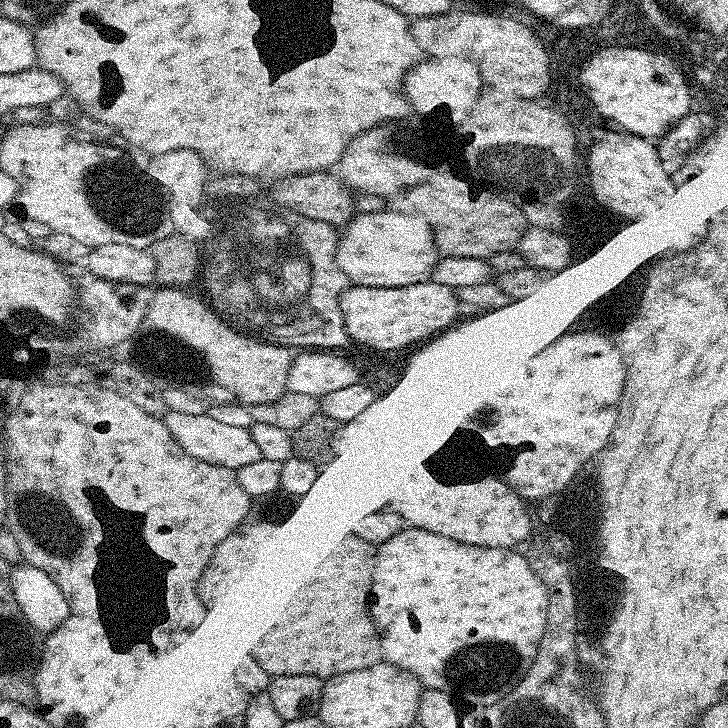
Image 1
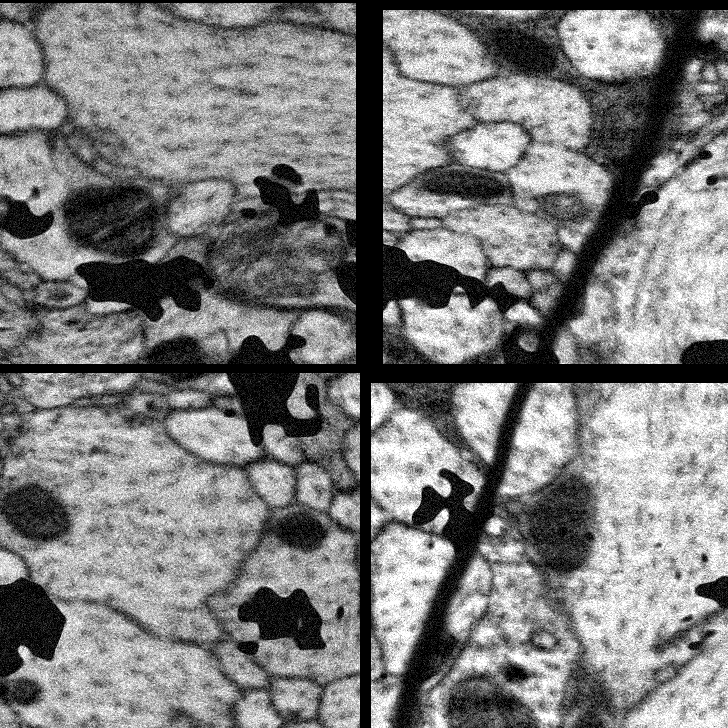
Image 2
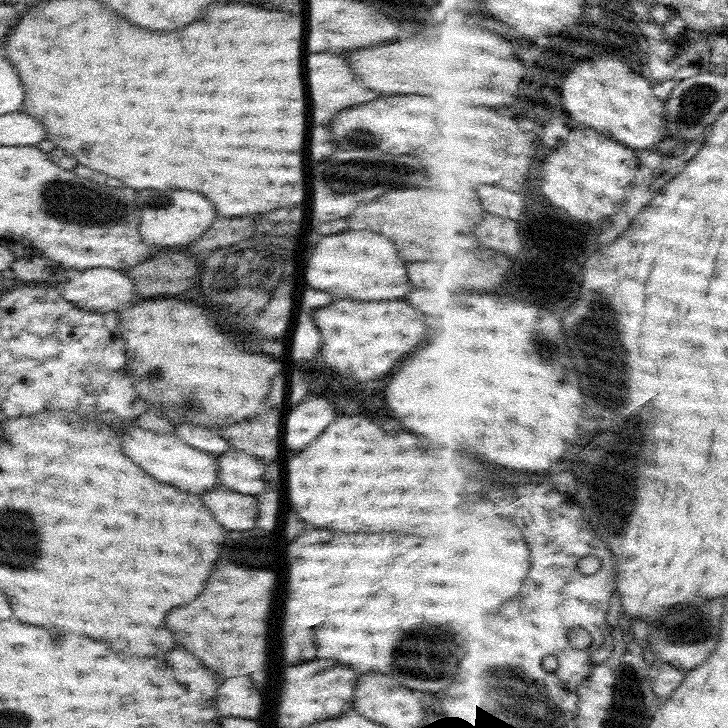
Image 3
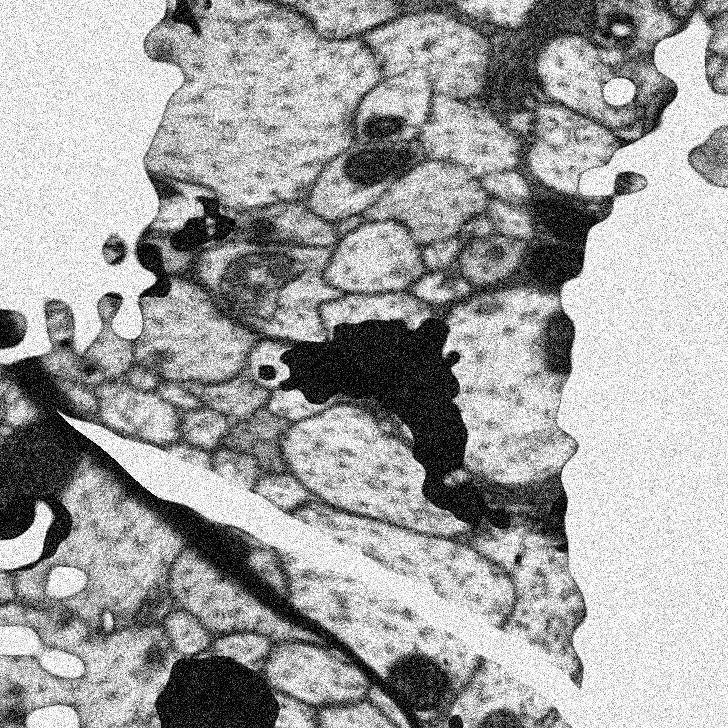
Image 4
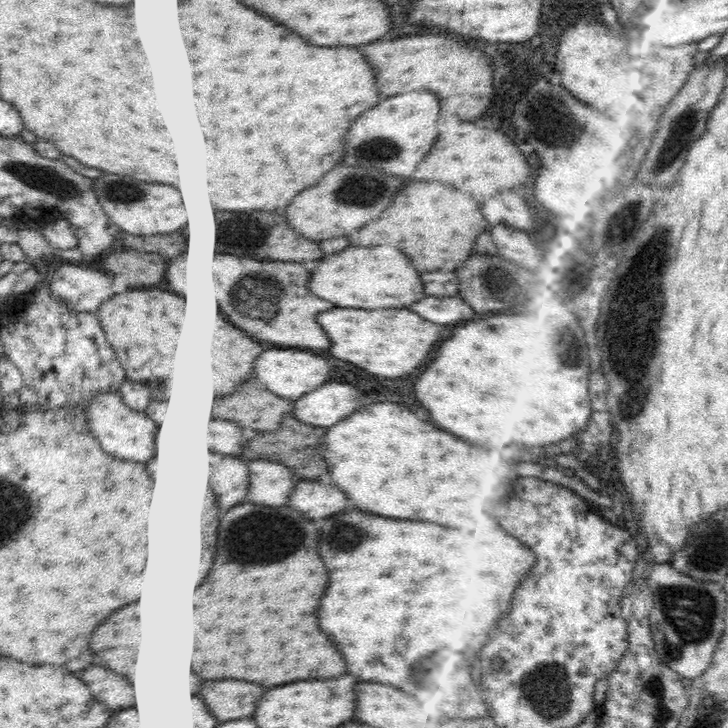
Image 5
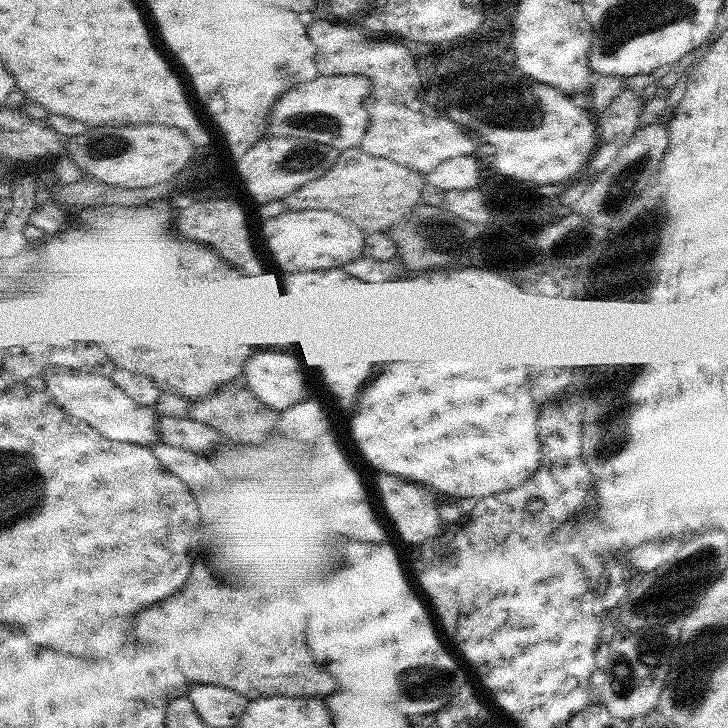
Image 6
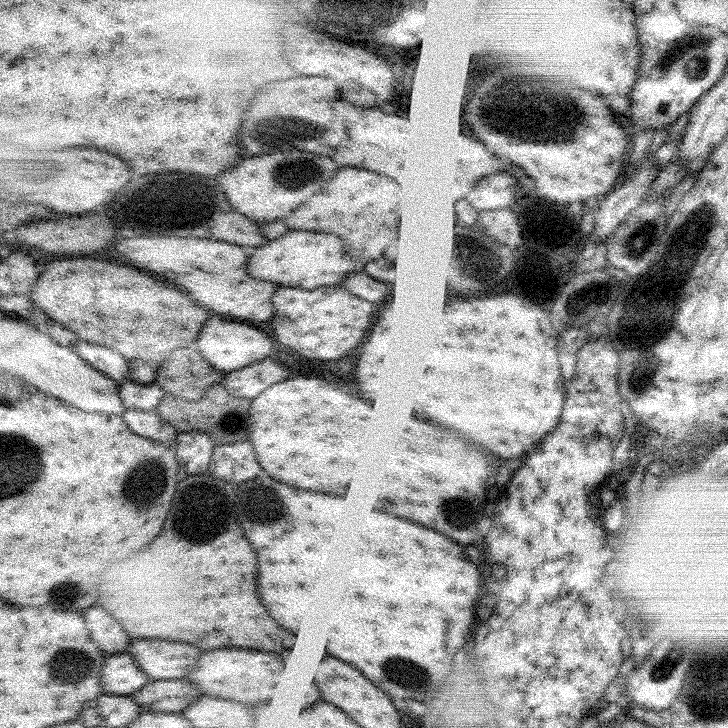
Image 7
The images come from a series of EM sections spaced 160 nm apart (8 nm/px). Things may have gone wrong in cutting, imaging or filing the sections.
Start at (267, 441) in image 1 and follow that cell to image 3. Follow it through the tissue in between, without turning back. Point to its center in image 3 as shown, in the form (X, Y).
(238, 472)

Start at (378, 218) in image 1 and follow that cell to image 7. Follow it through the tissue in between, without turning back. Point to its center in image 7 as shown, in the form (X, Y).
(301, 261)

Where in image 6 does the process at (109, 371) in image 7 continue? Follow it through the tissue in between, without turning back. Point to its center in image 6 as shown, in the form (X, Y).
(140, 389)

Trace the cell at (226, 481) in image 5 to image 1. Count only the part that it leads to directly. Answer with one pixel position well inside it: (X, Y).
(262, 477)

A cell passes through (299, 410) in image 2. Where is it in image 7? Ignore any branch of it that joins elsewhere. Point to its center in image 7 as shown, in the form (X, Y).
(183, 369)

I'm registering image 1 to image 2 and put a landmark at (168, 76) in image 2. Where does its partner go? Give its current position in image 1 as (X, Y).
(134, 42)

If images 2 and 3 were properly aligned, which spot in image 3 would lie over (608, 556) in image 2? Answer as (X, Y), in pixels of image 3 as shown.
(653, 532)

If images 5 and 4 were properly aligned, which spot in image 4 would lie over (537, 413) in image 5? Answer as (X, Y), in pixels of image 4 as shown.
(511, 441)

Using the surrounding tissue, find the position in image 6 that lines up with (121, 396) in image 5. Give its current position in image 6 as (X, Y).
(132, 392)

